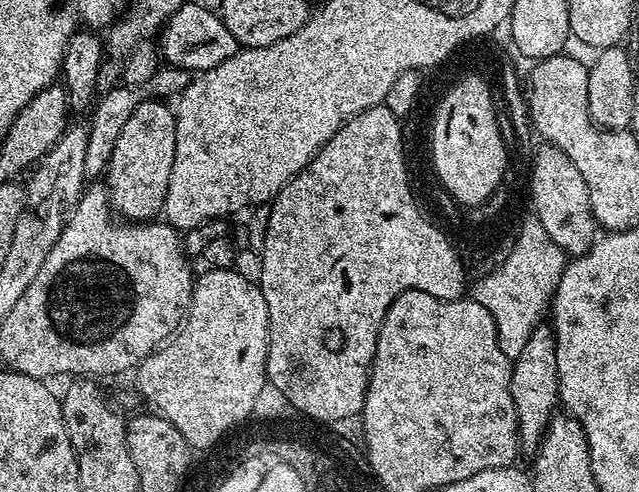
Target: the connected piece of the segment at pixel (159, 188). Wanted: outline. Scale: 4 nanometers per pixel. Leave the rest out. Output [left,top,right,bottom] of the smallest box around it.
[104,99,176,223]

